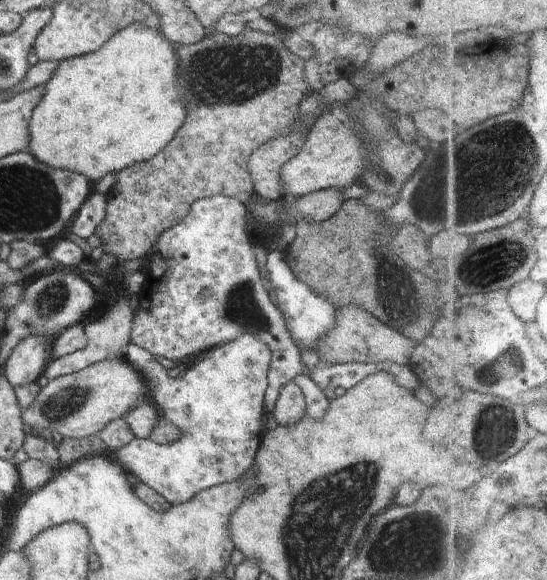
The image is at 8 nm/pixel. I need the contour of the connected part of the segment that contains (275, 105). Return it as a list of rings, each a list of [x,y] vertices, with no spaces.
[[[246,29],[239,36],[229,36],[221,34],[220,32],[202,38],[195,44],[184,44],[182,47],[176,49],[178,58],[176,90],[179,94],[181,102],[185,105],[186,120],[180,127],[180,130],[175,134],[175,137],[162,149],[155,157],[149,161],[144,161],[120,171],[114,175],[116,183],[110,189],[110,192],[105,196],[107,199],[107,215],[105,221],[96,229],[94,233],[102,242],[104,253],[112,254],[119,262],[128,260],[142,260],[152,253],[153,246],[158,242],[163,232],[171,229],[178,222],[182,221],[188,215],[190,207],[197,201],[203,198],[210,198],[211,196],[229,196],[230,198],[240,201],[245,207],[250,205],[255,200],[255,188],[251,181],[251,175],[247,164],[251,159],[252,153],[265,145],[268,141],[278,138],[280,135],[287,134],[292,129],[299,115],[300,103],[312,93],[311,87],[305,78],[305,61],[293,53],[288,51],[284,45],[283,35],[265,34],[258,30]]]

